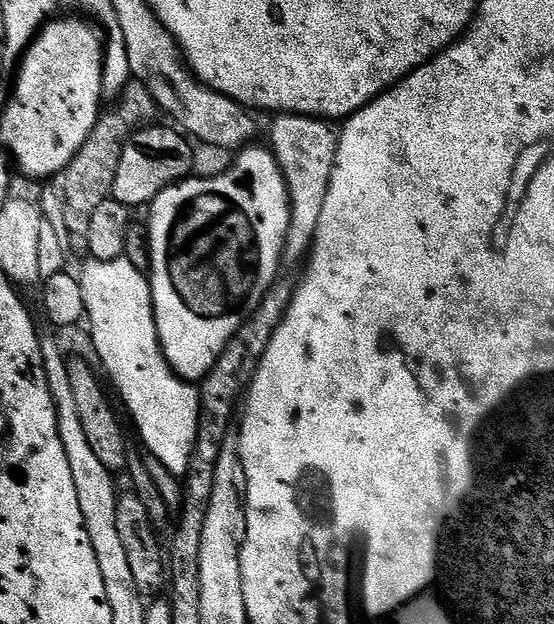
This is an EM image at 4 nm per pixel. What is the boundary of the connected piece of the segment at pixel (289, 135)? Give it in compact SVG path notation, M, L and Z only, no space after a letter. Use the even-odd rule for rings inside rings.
M280 112L272 122L270 149L280 166L290 204L290 224L284 241L283 261L296 262L305 257L318 232L318 216L322 216L322 204L326 204L326 192L330 188L330 176L334 172L334 160L338 152L340 136L331 121L314 118L310 114Z

